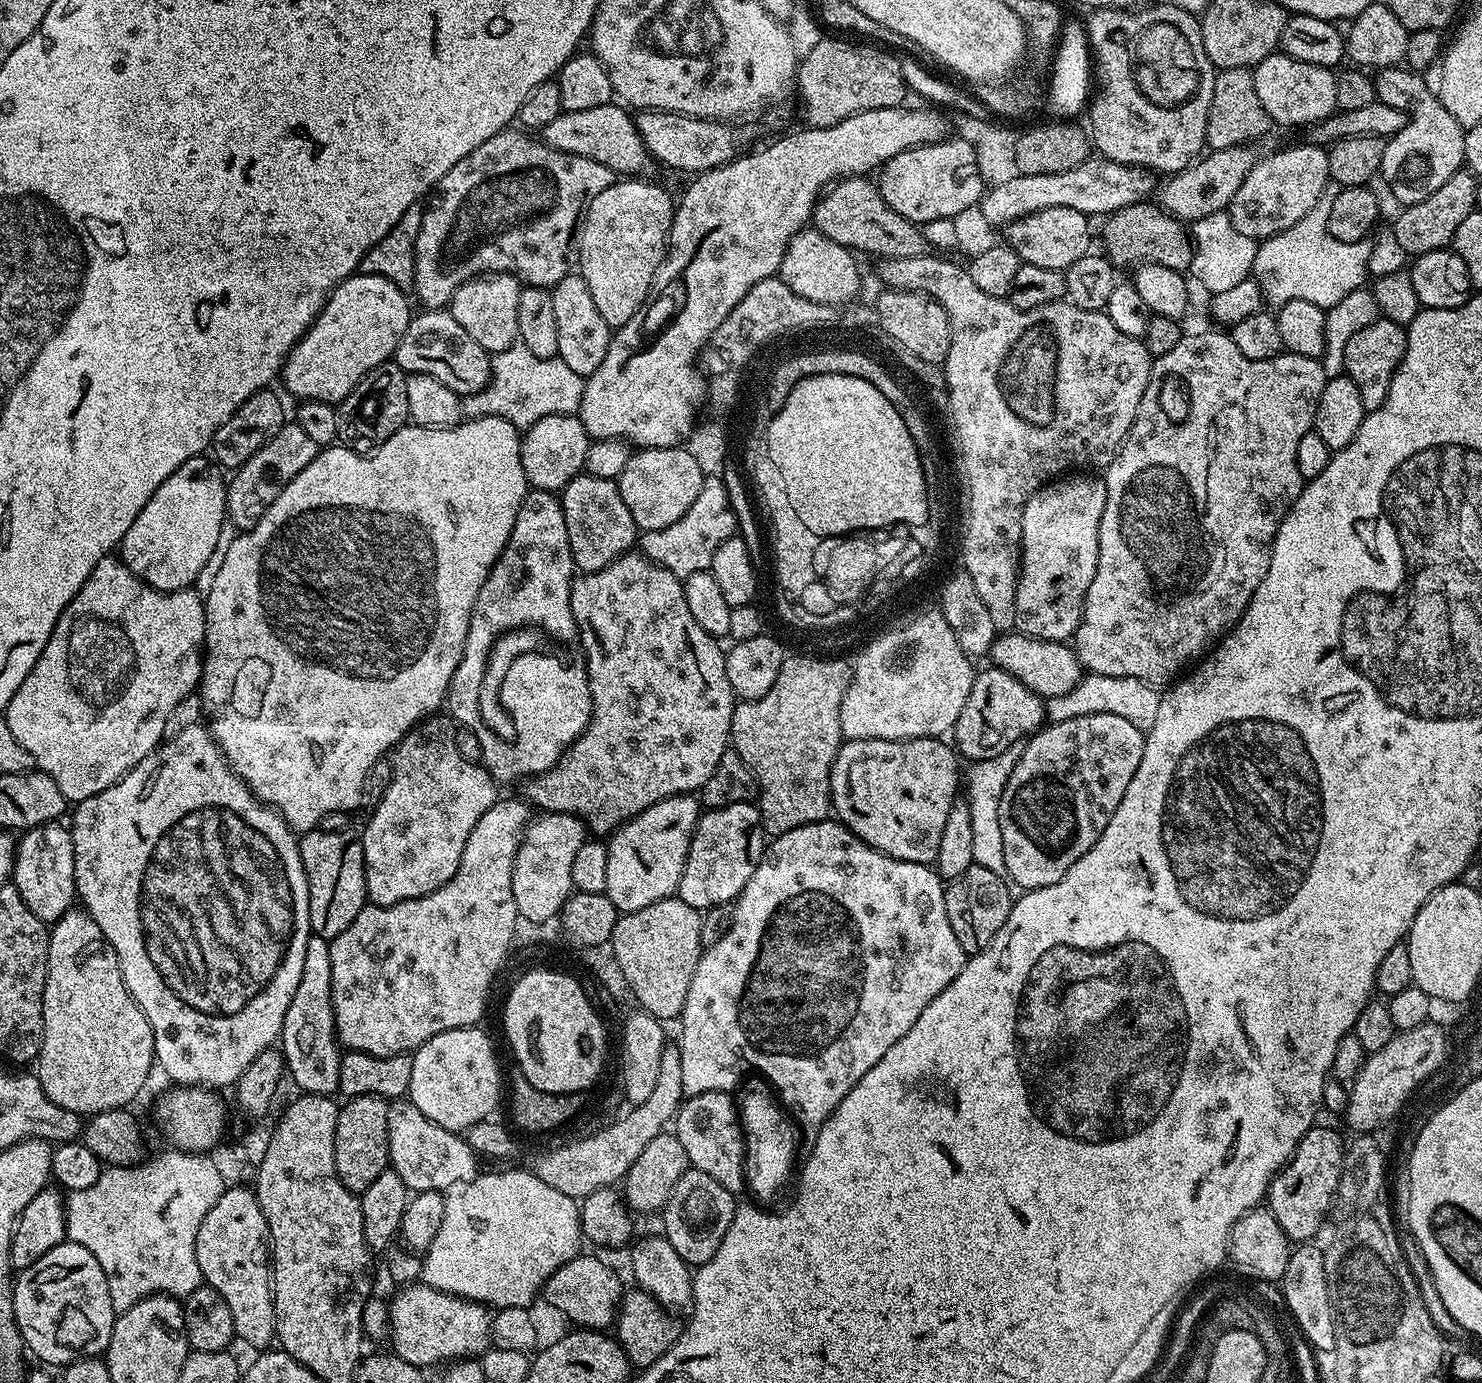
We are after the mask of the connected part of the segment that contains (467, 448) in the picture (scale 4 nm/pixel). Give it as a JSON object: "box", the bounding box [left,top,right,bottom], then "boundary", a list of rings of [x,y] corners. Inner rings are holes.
{"box":[198,416,530,834],"boundary":[[[478,416],[465,419],[452,428],[422,428],[419,426],[405,426],[399,428],[385,444],[380,445],[371,454],[361,454],[343,446],[328,446],[317,451],[314,462],[302,470],[290,483],[274,498],[274,502],[262,514],[262,518],[248,532],[240,532],[235,540],[230,543],[230,550],[223,559],[223,565],[215,575],[214,584],[210,586],[210,592],[203,597],[204,602],[204,674],[198,685],[198,695],[204,704],[204,716],[206,727],[216,740],[217,746],[223,752],[233,772],[244,781],[244,784],[262,803],[267,804],[279,814],[289,828],[303,834],[312,831],[321,823],[323,816],[331,812],[352,812],[356,807],[361,807],[364,799],[364,783],[366,774],[370,774],[370,766],[374,762],[385,759],[386,754],[391,753],[399,744],[400,739],[415,728],[421,720],[427,720],[437,711],[441,703],[445,703],[448,690],[452,686],[454,670],[458,670],[458,662],[462,662],[462,654],[466,646],[466,634],[470,630],[470,614],[474,610],[474,602],[490,574],[490,570],[496,565],[496,560],[502,554],[506,542],[510,538],[510,530],[514,530],[514,522],[518,518],[518,510],[524,501],[524,495],[530,491],[530,485],[526,474],[522,470],[522,454],[520,453],[521,433],[510,422],[506,422],[497,416]]]}

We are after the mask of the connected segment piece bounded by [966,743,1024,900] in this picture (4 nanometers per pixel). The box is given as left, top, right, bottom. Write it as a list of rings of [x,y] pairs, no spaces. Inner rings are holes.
[[[1018,743],[1009,750],[1004,750],[1002,754],[996,755],[992,759],[975,761],[969,768],[966,788],[968,793],[967,802],[971,810],[971,822],[973,823],[973,853],[974,860],[980,866],[985,866],[997,876],[1007,879],[1007,889],[1014,900],[1018,900],[1024,893],[1024,889],[1018,882],[1009,880],[1009,871],[1006,870],[1005,851],[1003,849],[1002,828],[998,818],[998,810],[1001,806],[1002,792],[1005,790],[1006,782],[1009,781],[1010,774],[1013,773],[1014,766],[1022,756],[1023,743]]]

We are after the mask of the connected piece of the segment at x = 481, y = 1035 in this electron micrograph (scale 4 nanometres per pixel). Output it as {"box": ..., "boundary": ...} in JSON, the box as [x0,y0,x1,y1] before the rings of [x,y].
{"box":[407,1026,500,1134],"boundary":[[[473,1026],[434,1034],[434,1038],[411,1053],[414,1070],[407,1099],[430,1122],[438,1122],[438,1126],[457,1134],[467,1133],[470,1126],[489,1119],[500,1100],[500,1064],[491,1038],[482,1029]]]}

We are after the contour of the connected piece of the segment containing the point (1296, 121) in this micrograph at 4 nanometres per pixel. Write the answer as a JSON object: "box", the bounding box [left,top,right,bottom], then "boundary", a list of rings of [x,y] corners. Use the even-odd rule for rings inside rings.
{"box":[1251,50,1337,128],"boundary":[[[1277,50],[1262,58],[1262,62],[1251,69],[1251,74],[1254,90],[1258,93],[1266,114],[1270,114],[1273,125],[1280,127],[1281,124],[1284,128],[1300,128],[1303,124],[1313,126],[1337,111],[1334,98],[1336,72],[1331,68],[1298,62],[1298,58],[1290,58],[1283,51]]]}

